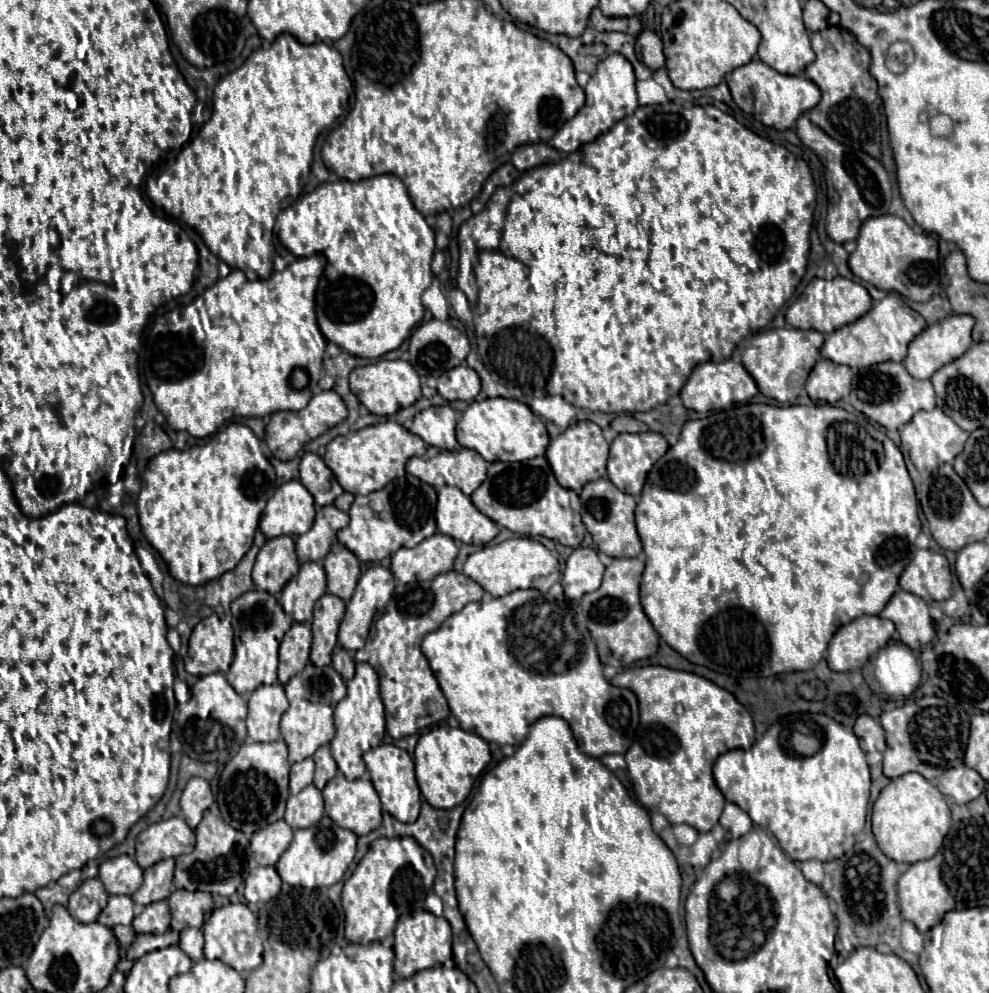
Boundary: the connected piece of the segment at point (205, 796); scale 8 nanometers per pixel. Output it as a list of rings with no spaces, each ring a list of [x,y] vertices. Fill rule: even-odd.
[[[201,777],[189,779],[189,783],[183,789],[181,795],[181,811],[191,829],[195,829],[203,817],[203,811],[209,809],[213,803],[213,793],[209,789],[209,783]]]

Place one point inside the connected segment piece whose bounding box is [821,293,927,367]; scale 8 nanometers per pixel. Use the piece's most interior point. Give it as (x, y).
(883, 334)

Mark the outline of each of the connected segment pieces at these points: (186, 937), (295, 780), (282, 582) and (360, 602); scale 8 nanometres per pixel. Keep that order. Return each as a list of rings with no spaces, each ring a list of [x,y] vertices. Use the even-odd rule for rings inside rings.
[[[183,929],[179,947],[193,959],[203,959],[203,931],[201,929]]]
[[[305,759],[291,765],[291,783],[289,783],[291,793],[299,793],[303,787],[313,783],[313,769],[315,769],[313,759]]]
[[[281,535],[267,539],[257,553],[253,567],[253,581],[259,589],[275,595],[279,593],[299,571],[299,559],[291,537]]]
[[[373,565],[369,567],[359,583],[357,583],[357,589],[347,605],[347,613],[345,613],[345,619],[341,621],[341,627],[339,627],[339,643],[347,649],[347,651],[357,651],[365,645],[367,641],[367,635],[369,635],[369,627],[373,623],[373,617],[379,609],[385,609],[387,601],[391,599],[393,595],[393,589],[395,589],[395,577],[389,569],[385,569],[383,565]]]

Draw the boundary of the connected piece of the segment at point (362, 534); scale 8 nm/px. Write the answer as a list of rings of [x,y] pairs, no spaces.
[[[405,475],[403,479],[395,479],[379,491],[357,495],[349,509],[351,523],[337,533],[337,539],[341,545],[353,551],[359,561],[381,561],[401,547],[419,545],[425,537],[437,531],[435,505],[435,489],[413,475]]]

